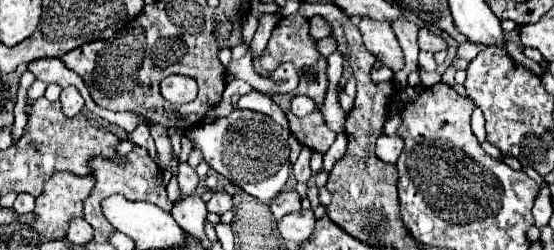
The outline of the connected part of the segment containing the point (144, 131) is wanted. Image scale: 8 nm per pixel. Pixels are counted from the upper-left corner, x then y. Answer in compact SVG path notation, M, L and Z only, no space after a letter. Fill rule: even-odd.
M138 125L134 131L132 131L132 141L134 145L140 145L140 147L146 147L152 155L152 159L156 161L156 149L154 149L154 141L152 141L152 135L150 135L150 127L148 125Z

